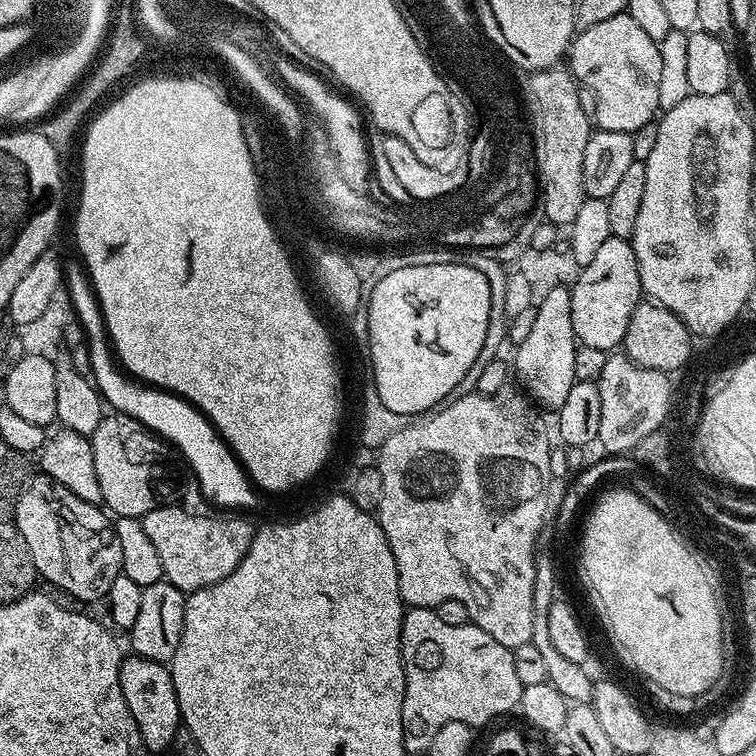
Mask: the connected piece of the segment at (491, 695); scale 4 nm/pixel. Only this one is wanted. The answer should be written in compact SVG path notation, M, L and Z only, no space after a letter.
M408 608L402 622L400 653L404 663L404 697L402 698L402 738L405 753L427 753L430 738L446 726L446 722L466 722L473 726L485 720L495 721L503 712L515 709L522 691L518 674L514 671L512 649L494 642L486 630L469 622L462 626L450 626L441 622L435 610Z

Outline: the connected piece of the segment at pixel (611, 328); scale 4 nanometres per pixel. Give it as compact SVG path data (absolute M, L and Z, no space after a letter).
M614 235L606 238L593 260L579 272L576 285L570 288L574 334L579 343L598 346L598 350L611 353L623 345L630 314L634 314L634 306L642 300L638 262L631 243Z

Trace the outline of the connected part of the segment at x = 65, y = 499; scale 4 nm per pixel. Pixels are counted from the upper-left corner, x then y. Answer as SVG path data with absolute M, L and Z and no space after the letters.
M36 474L36 477L25 483L20 497L16 499L16 525L26 538L26 546L30 550L30 558L34 558L34 566L41 577L44 576L56 588L69 592L76 600L100 600L108 595L114 578L122 573L122 546L118 546L118 534L109 513L101 505L82 502L78 494L70 494L66 486L54 482L50 477Z

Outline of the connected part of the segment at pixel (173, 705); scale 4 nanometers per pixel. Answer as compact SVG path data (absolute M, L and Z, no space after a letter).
M128 654L120 661L120 685L122 698L126 698L126 706L130 706L130 714L134 714L134 722L144 739L144 747L152 754L168 752L175 732L182 725L171 671L159 660Z

